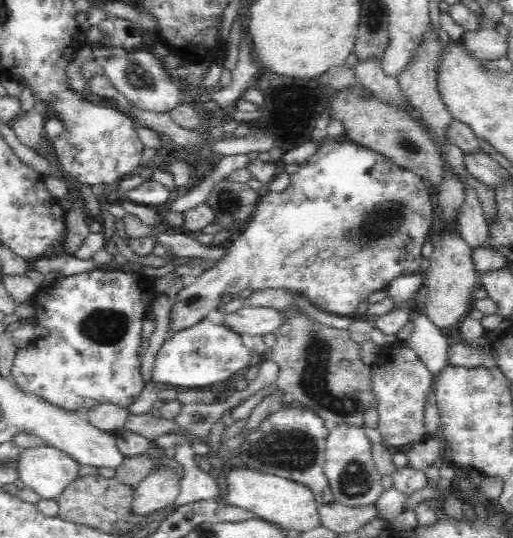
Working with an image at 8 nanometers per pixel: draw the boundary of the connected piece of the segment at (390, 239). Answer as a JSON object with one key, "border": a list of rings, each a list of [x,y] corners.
{"border":[[[352,141],[319,142],[318,145],[318,154],[305,164],[300,165],[298,172],[291,175],[290,186],[286,190],[282,190],[282,192],[265,191],[261,195],[252,216],[243,225],[242,230],[232,237],[232,246],[227,249],[226,256],[214,263],[209,270],[204,271],[194,283],[180,289],[176,300],[174,300],[170,312],[170,324],[168,324],[173,333],[189,329],[206,318],[210,311],[215,310],[222,303],[222,296],[225,292],[236,294],[244,292],[244,290],[282,289],[303,296],[321,311],[332,315],[347,316],[356,313],[358,305],[367,300],[370,294],[374,294],[378,290],[387,291],[389,284],[394,279],[404,275],[423,274],[420,267],[420,261],[423,258],[422,246],[428,240],[435,209],[430,199],[428,186],[426,186],[426,179],[396,165],[392,159],[384,157],[383,154],[377,154],[376,151],[368,150]]]}

